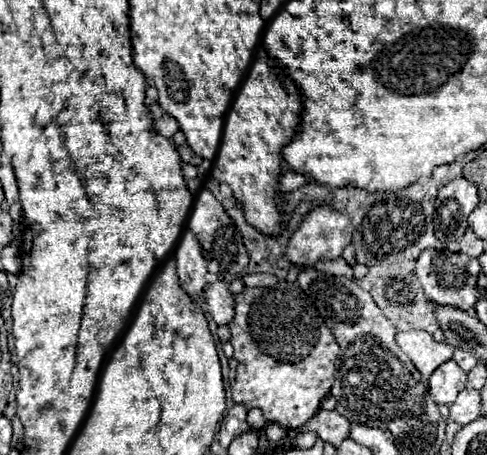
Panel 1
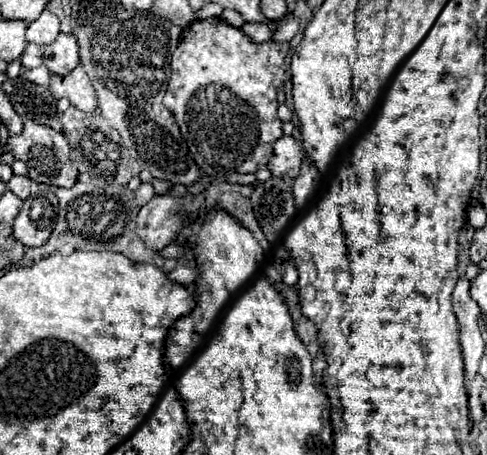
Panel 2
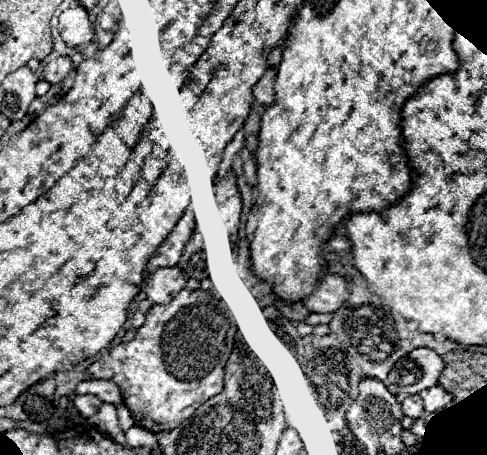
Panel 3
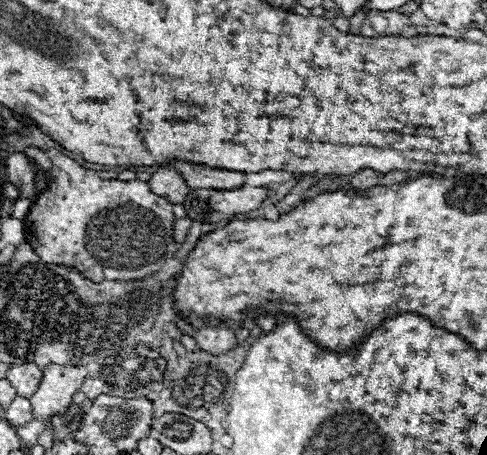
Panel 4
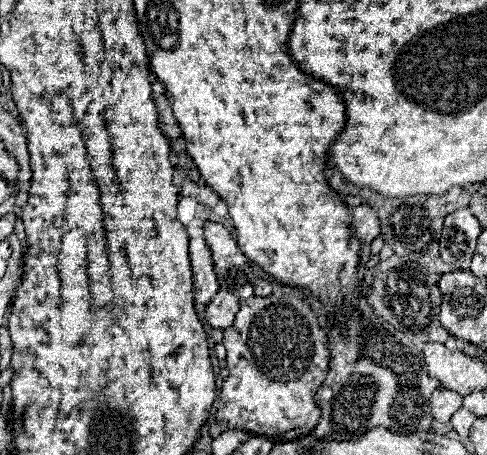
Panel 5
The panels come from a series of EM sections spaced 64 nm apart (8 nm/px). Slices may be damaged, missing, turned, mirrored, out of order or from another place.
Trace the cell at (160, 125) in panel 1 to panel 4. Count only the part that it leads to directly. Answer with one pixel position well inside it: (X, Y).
(366, 179)

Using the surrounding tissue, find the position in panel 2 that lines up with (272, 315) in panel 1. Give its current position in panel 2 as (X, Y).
(231, 141)

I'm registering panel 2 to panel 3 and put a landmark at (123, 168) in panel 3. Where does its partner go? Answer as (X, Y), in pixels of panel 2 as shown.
(357, 199)

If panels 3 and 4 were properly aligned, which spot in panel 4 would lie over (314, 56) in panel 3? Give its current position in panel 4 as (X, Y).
(419, 208)

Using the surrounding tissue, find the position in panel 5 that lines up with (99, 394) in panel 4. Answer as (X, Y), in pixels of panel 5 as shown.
(441, 327)

